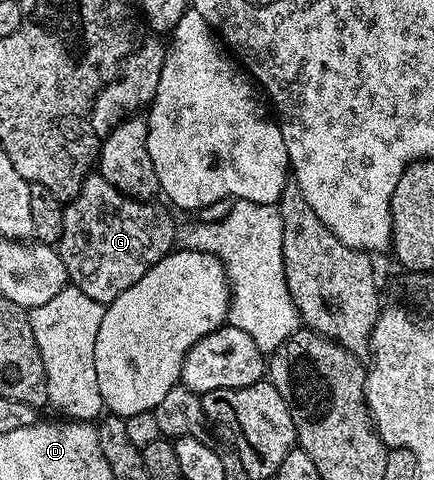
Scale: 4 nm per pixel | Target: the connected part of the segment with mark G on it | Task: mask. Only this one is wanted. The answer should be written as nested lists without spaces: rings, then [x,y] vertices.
[[[89,175],[77,197],[64,205],[63,234],[55,245],[72,287],[108,306],[127,286],[135,286],[151,266],[174,251],[174,213],[164,203],[157,203],[132,200],[115,190],[107,178]]]

